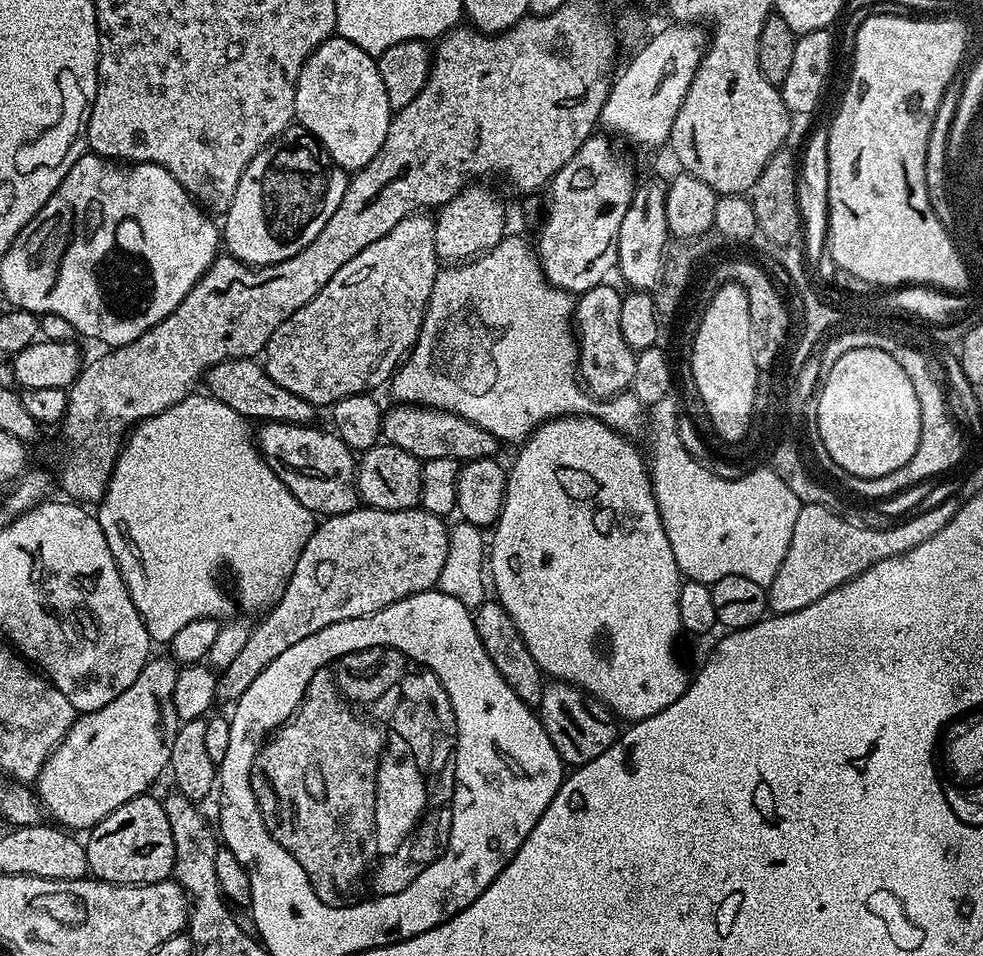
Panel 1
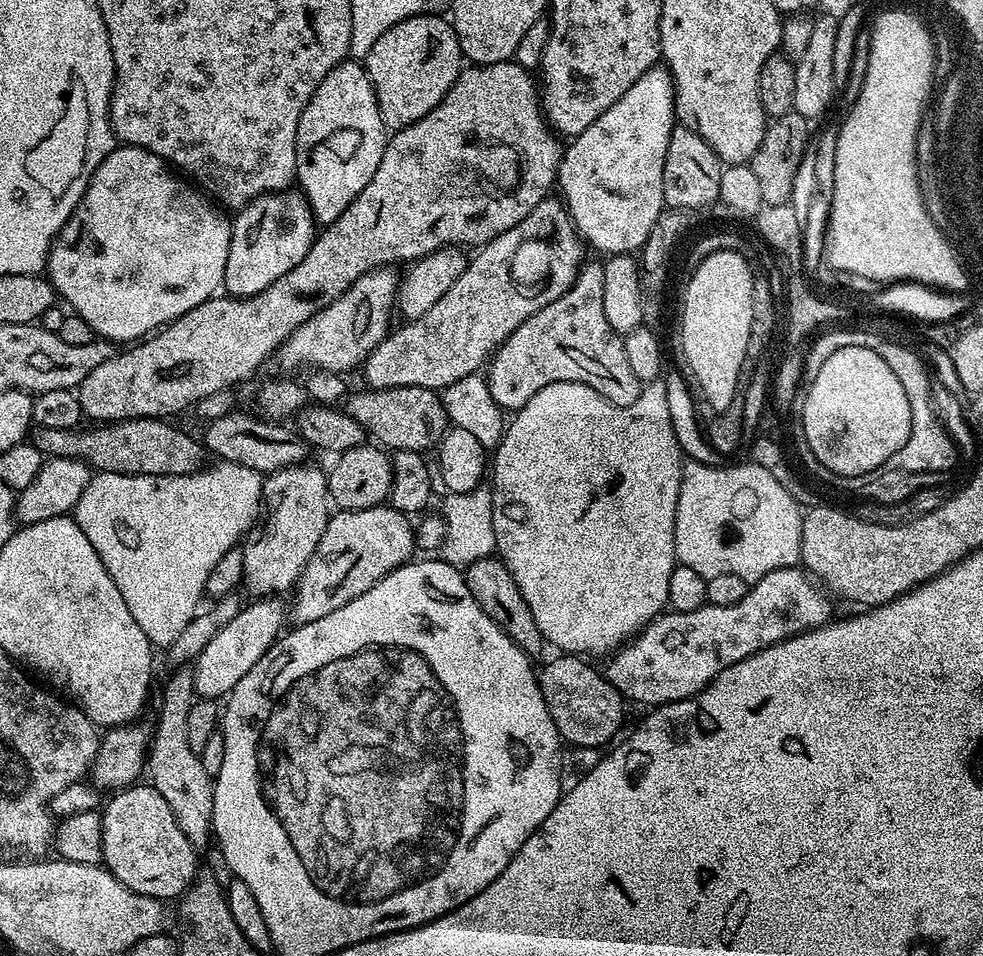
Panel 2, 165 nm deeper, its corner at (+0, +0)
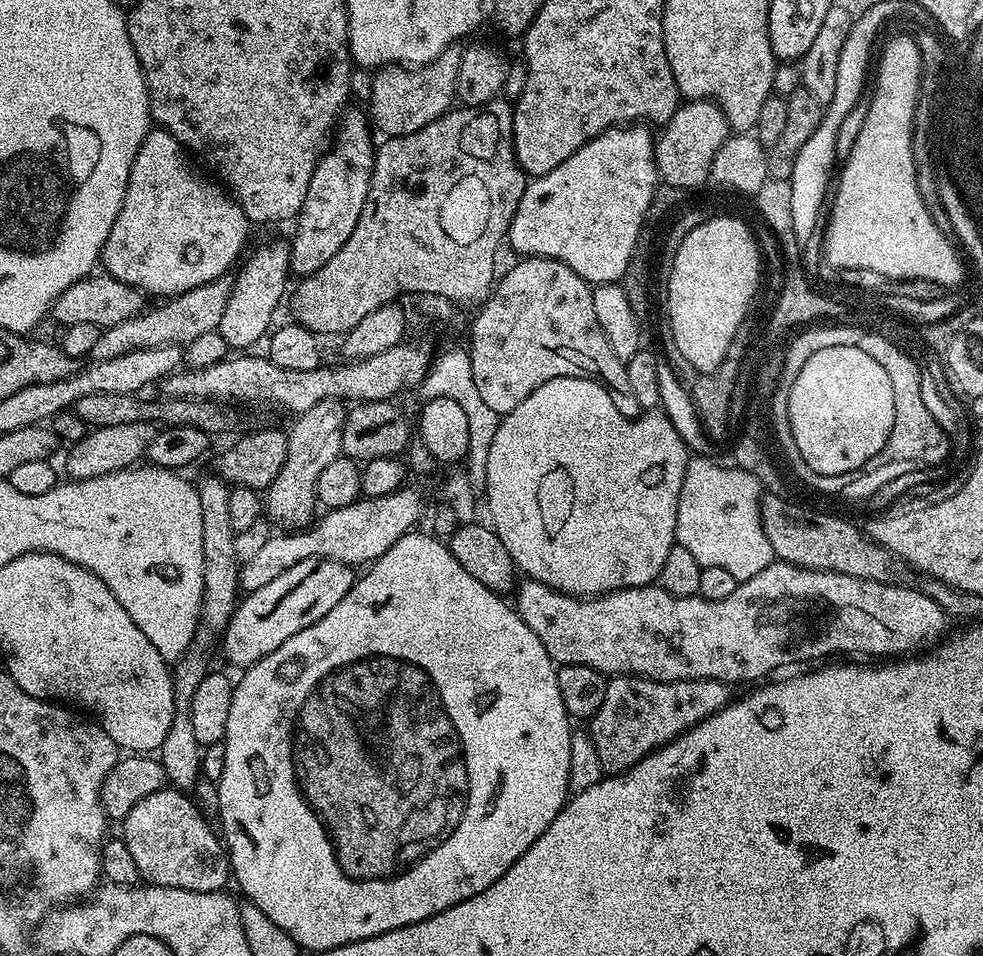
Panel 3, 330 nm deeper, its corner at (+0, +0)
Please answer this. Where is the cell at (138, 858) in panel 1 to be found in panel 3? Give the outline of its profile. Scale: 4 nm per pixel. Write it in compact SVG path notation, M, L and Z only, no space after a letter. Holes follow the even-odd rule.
M165 786L142 798L122 821L122 839L138 866L140 880L167 888L218 892L230 884L228 853L217 829L208 825L191 795Z

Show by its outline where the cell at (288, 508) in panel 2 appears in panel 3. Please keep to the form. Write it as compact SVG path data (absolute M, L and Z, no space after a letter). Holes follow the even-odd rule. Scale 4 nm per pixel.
M323 400L310 410L299 413L287 429L288 453L282 470L278 470L278 478L266 489L266 516L276 524L281 524L284 530L300 530L313 523L317 515L318 501L316 487L318 474L330 466L342 453L342 430L346 408L341 401Z

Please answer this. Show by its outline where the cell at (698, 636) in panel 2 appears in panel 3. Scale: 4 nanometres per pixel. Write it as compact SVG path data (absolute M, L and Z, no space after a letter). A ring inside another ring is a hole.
M774 562L770 566L766 566L766 570L758 570L758 574L754 574L754 578L750 578L749 580L739 581L736 585L736 589L734 590L734 594L730 594L730 598L722 598L721 600L708 600L705 596L675 596L674 594L670 594L665 590L665 588L657 586L655 583L643 584L640 588L620 588L617 592L603 592L601 596L589 596L587 598L581 598L578 596L571 596L570 594L566 594L565 592L559 592L558 590L551 588L549 584L543 584L542 582L538 582L537 580L531 578L524 578L519 581L518 587L515 589L514 597L516 596L516 600L514 599L514 607L516 612L522 618L522 622L526 622L526 626L530 626L530 630L534 630L534 634L538 634L538 642L542 642L542 646L546 646L546 654L550 654L550 658L552 659L553 664L559 666L561 664L577 664L578 666L590 666L594 670L598 670L599 672L603 672L605 677L611 678L614 676L645 676L647 680L720 680L723 684L727 684L729 686L735 686L735 684L748 684L751 685L753 682L763 681L765 678L771 677L773 674L771 672L776 672L779 668L784 668L787 664L800 664L803 660L816 660L812 662L820 662L825 658L832 658L835 652L861 652L861 657L864 658L904 658L909 654L920 654L925 650L931 649L933 646L940 643L942 637L949 631L948 623L950 623L950 617L947 613L944 612L942 606L938 604L936 601L932 601L930 597L927 596L926 593L922 592L919 587L914 586L914 588L904 588L908 586L901 586L896 582L887 582L884 583L882 581L872 581L872 580L863 580L862 578L858 578L857 576L851 576L850 574L838 574L837 572L823 572L822 570L818 570L817 568L799 568L798 566L794 566L793 564L786 564L783 562Z

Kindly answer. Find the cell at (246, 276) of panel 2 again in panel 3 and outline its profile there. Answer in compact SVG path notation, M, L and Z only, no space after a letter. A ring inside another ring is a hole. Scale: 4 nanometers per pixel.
M280 240L272 241L263 250L252 255L243 266L242 272L232 283L232 293L222 313L218 329L221 340L232 350L252 350L256 343L263 341L273 327L272 315L280 304L280 299L289 291L290 269L288 267L289 245Z

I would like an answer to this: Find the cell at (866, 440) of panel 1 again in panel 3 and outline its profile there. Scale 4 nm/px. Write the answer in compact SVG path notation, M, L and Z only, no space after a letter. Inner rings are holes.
M830 346L814 354L798 373L789 394L790 430L793 431L802 460L820 475L846 474L856 471L886 446L894 426L894 394L886 370L854 346Z

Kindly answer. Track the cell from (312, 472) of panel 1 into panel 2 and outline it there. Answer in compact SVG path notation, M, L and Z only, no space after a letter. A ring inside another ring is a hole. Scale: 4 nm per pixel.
M228 412L209 422L208 429L202 435L202 443L211 455L212 452L216 455L213 457L241 464L261 474L271 474L279 468L289 468L291 464L305 463L307 456L304 455L310 452L309 445L291 427L249 412Z

